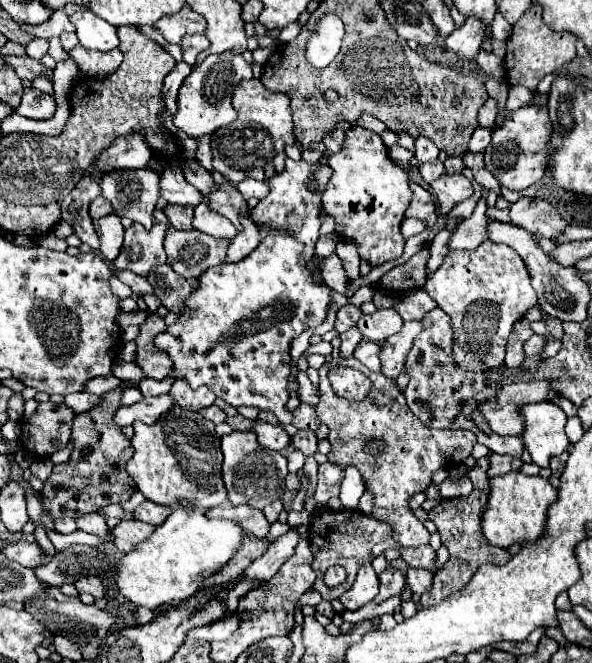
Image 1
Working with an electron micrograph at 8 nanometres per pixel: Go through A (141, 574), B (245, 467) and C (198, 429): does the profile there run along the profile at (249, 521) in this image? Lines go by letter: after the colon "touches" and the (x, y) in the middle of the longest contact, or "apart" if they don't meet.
A: touches (225, 519)
B: touches (244, 504)
C: touches (216, 506)

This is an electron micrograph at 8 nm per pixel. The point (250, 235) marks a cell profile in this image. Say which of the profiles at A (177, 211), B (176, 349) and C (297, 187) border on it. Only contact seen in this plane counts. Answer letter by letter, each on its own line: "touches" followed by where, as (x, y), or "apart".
A: apart
B: touches (247, 254)
C: touches (255, 223)

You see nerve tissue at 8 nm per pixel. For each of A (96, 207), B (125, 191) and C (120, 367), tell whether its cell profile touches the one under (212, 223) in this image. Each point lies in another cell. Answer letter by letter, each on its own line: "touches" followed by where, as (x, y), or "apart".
A: apart
B: apart
C: apart

